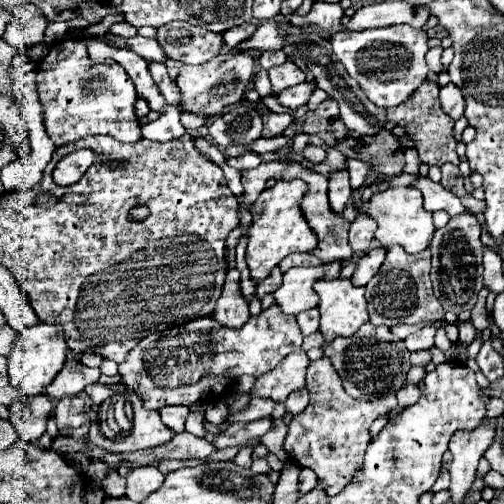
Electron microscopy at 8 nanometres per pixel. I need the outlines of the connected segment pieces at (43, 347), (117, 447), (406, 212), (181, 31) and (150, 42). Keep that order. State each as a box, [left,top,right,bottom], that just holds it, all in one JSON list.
[[8,321,66,397],[89,395,174,453],[356,187,436,255],[156,21,224,65],[106,35,166,63]]

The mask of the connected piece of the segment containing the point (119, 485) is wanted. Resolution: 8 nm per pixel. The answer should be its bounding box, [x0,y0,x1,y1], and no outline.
[104,471,126,497]

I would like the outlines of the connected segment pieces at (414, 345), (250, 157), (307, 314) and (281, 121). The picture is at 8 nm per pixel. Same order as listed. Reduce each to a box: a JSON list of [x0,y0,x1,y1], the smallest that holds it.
[[404,325,436,351],[228,153,262,171],[296,307,318,335],[262,113,294,139]]

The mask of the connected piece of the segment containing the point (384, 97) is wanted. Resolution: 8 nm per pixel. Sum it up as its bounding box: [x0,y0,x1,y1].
[330,25,428,107]

